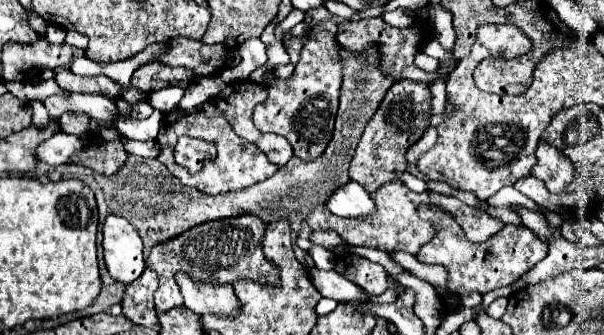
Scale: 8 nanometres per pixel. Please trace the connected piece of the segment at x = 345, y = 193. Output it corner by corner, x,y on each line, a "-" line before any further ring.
348,181
340,189
336,189
328,197
326,207
338,217
360,217
368,211
374,211
374,203
370,195
356,181

